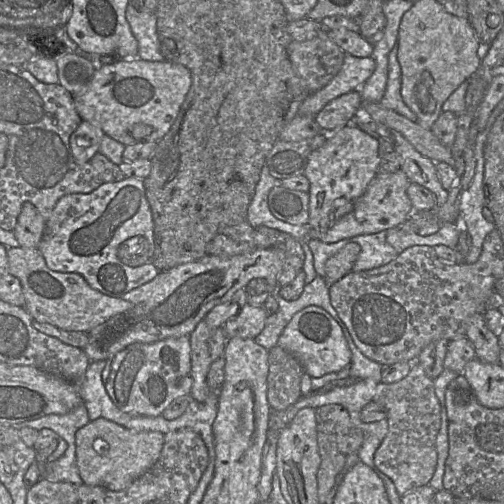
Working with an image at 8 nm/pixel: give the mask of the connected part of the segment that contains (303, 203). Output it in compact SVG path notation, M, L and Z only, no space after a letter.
M276 184L268 194L268 207L276 218L297 226L308 226L309 196L307 192Z

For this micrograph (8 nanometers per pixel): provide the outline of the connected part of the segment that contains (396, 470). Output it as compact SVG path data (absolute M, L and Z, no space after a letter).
M413 361L405 378L391 384L378 384L373 402L386 409L388 421L388 433L374 456L376 467L393 481L399 494L428 485L437 466L436 439L441 427L441 407L435 394L434 380L426 375L418 361Z

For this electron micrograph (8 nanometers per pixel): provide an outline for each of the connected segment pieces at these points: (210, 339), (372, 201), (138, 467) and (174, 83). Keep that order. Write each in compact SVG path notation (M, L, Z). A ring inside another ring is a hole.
M204 320L199 322L188 337L191 347L192 377L190 398L201 403L213 392L207 384L207 374L211 364L223 357L227 338L223 327L209 327Z
M397 170L388 174L377 174L369 183L365 193L354 202L353 210L338 220L322 235L312 235L324 243L334 243L359 235L376 234L400 227L414 212L406 191L409 180L406 174Z
M105 418L90 420L76 431L76 465L85 485L122 491L148 471L158 460L164 434L158 431L135 431Z
M116 59L112 64L97 66L90 83L74 95L74 102L82 120L98 125L105 135L125 146L158 142L176 120L191 85L191 72L181 64L166 60ZM134 126L149 127L149 134L134 139L131 136Z

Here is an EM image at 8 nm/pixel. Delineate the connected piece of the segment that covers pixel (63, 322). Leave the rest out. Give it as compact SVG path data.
M7 248L10 273L22 286L24 308L34 321L48 323L66 331L88 333L109 318L129 310L133 304L121 297L105 295L89 286L78 273L50 270L37 248Z

